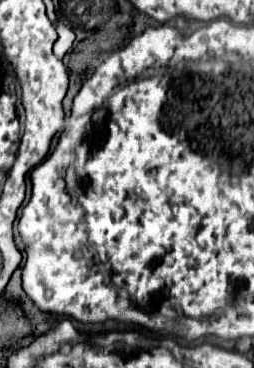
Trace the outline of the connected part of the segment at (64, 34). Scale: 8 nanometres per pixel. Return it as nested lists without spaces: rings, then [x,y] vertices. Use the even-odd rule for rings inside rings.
[[[61,28],[61,30],[59,30],[59,38],[57,38],[55,46],[53,46],[53,54],[61,60],[61,58],[67,54],[67,50],[71,48],[73,40],[75,40],[75,34],[73,34],[71,30],[67,30],[67,28]]]

